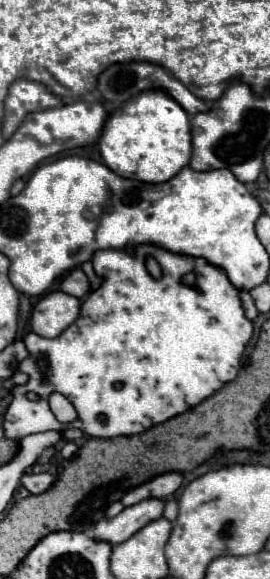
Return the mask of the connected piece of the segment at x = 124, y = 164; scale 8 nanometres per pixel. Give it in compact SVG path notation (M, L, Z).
M141 92L107 118L99 138L99 152L107 168L117 176L149 184L167 182L191 160L191 126L187 112L165 92Z

